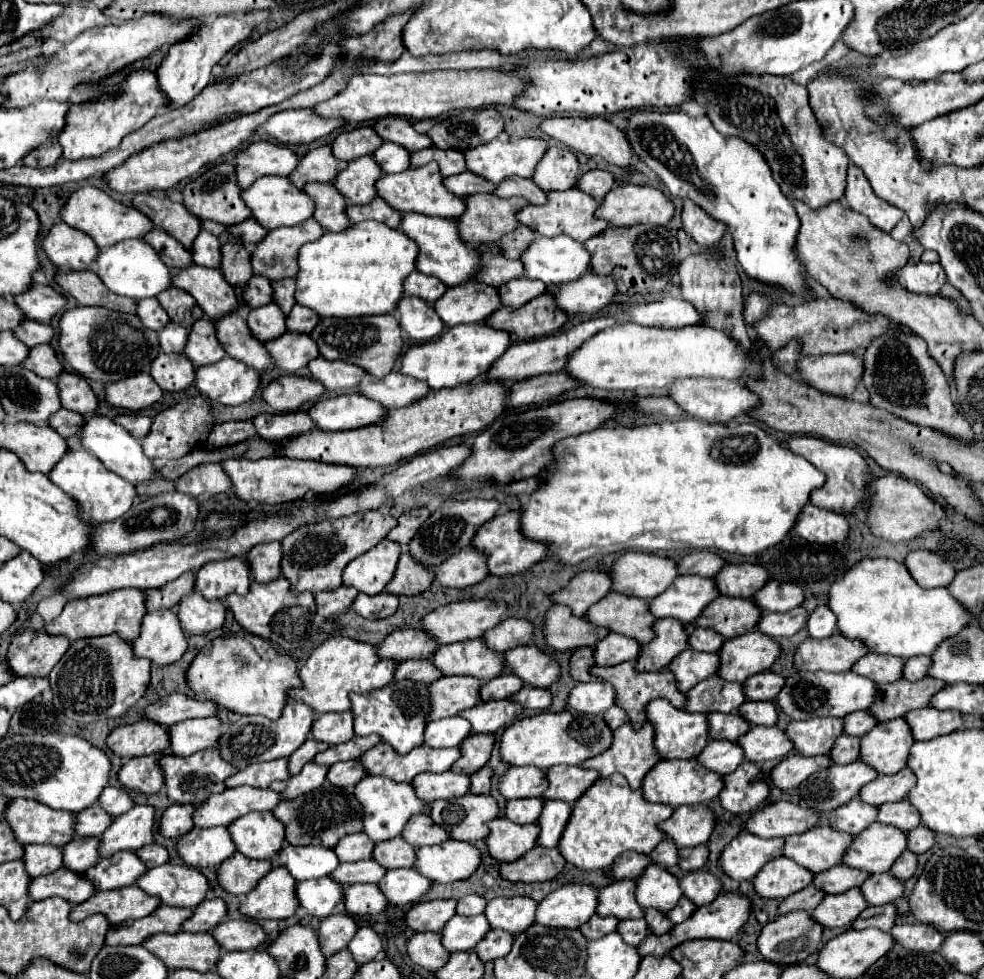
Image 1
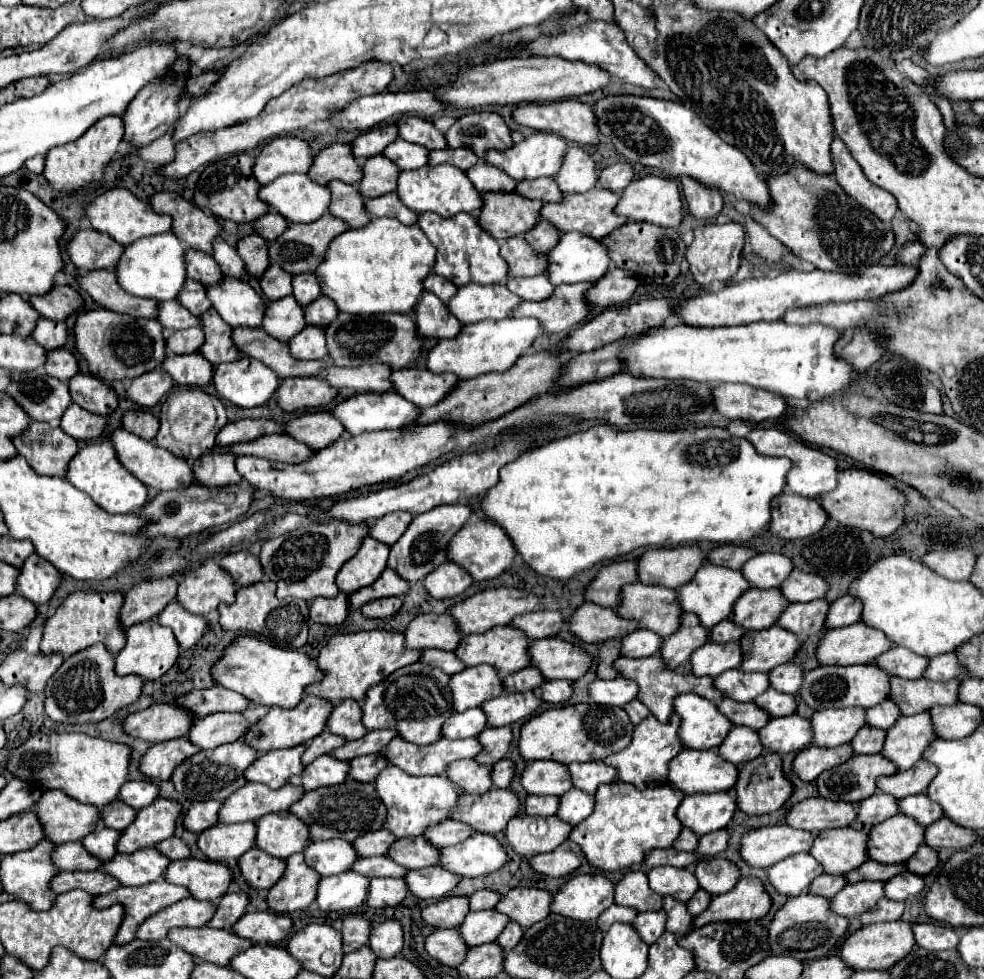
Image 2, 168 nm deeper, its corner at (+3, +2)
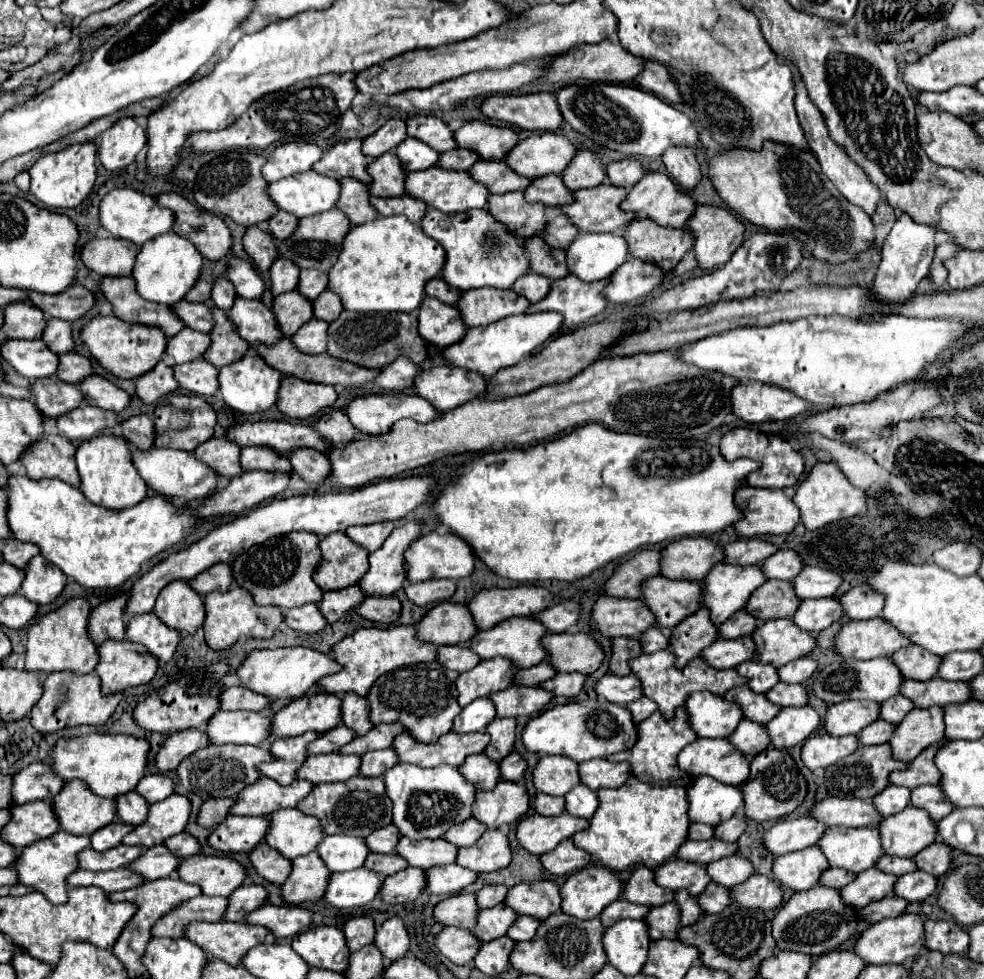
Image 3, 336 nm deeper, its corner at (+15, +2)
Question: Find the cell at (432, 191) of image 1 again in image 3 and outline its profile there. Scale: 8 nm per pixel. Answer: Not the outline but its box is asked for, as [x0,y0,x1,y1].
[406,167,488,213]

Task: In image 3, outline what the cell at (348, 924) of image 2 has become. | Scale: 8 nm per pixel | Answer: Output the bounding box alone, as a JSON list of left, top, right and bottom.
[344,917,376,951]

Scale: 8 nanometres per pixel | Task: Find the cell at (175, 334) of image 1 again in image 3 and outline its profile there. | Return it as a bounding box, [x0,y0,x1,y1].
[166,327,212,365]

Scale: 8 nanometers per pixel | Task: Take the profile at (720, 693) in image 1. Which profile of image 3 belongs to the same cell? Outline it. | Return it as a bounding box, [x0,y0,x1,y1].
[738,661,780,693]

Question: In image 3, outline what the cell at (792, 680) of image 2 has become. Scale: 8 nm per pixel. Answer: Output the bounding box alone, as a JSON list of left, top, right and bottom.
[780,657,818,683]

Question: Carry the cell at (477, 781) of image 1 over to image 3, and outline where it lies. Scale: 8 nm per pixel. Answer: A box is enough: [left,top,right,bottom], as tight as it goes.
[500,753,528,781]

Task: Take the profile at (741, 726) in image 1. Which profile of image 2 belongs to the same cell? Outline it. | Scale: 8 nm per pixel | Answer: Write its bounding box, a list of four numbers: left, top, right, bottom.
[718,699,768,731]

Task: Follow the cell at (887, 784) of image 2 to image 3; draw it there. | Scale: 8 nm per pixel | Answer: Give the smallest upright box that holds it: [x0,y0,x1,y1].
[890,743,942,789]

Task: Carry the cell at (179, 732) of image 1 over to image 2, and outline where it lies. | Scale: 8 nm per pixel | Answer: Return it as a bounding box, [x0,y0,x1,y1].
[188,713,248,749]

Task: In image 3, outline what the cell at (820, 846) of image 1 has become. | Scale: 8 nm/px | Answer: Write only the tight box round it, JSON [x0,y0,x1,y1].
[818,827,884,873]

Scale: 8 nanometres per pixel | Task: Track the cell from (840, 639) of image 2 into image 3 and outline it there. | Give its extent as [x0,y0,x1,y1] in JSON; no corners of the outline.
[836,617,910,659]

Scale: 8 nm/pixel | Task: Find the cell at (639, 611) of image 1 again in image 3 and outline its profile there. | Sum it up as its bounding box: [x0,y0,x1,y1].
[644,575,702,627]

